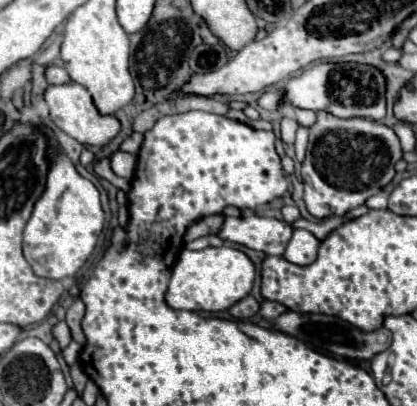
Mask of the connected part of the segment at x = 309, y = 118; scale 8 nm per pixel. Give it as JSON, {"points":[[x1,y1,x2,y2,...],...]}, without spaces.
{"points":[[294,107,294,115,296,115,298,123,304,125,304,127,310,127,314,123,314,117,316,117,314,111,310,111,310,109,298,109,298,107]]}

